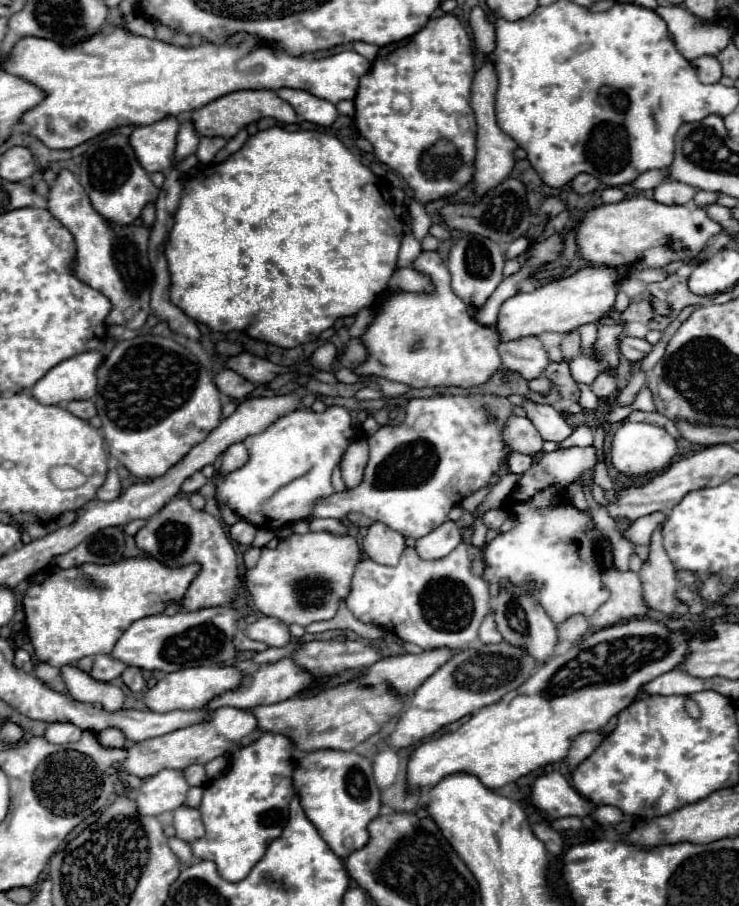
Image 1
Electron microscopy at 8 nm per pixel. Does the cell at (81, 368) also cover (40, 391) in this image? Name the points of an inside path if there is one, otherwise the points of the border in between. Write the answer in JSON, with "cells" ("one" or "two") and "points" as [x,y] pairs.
{"cells":"one","points":[[52,375]]}

